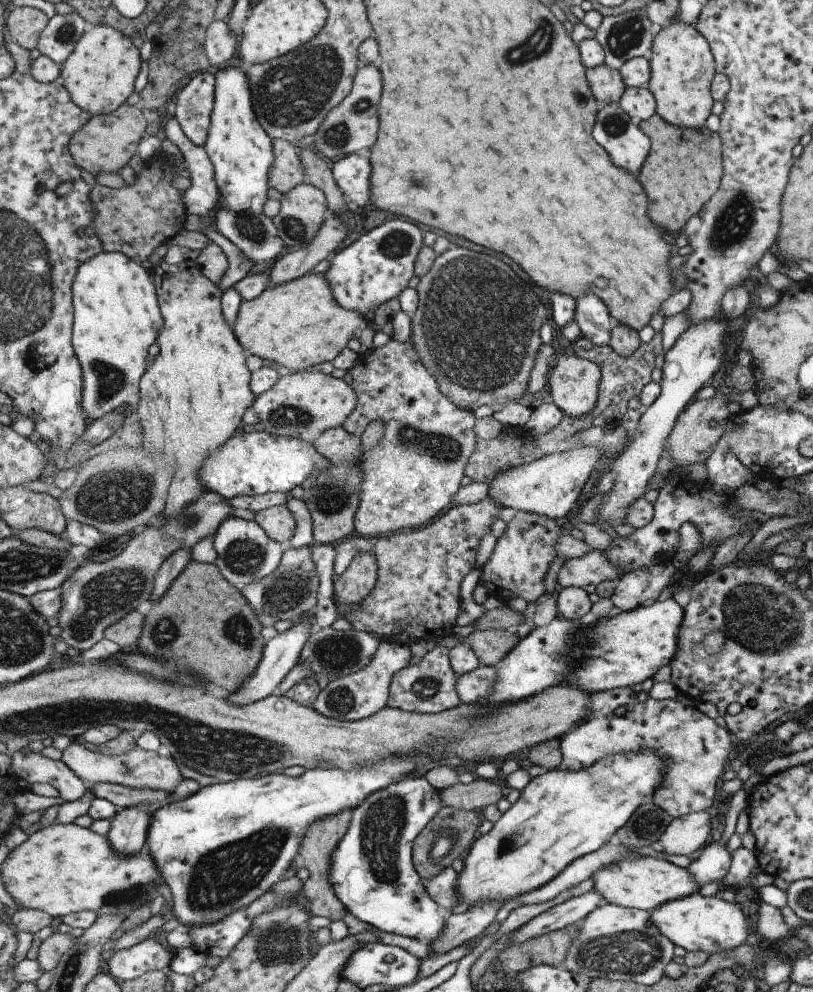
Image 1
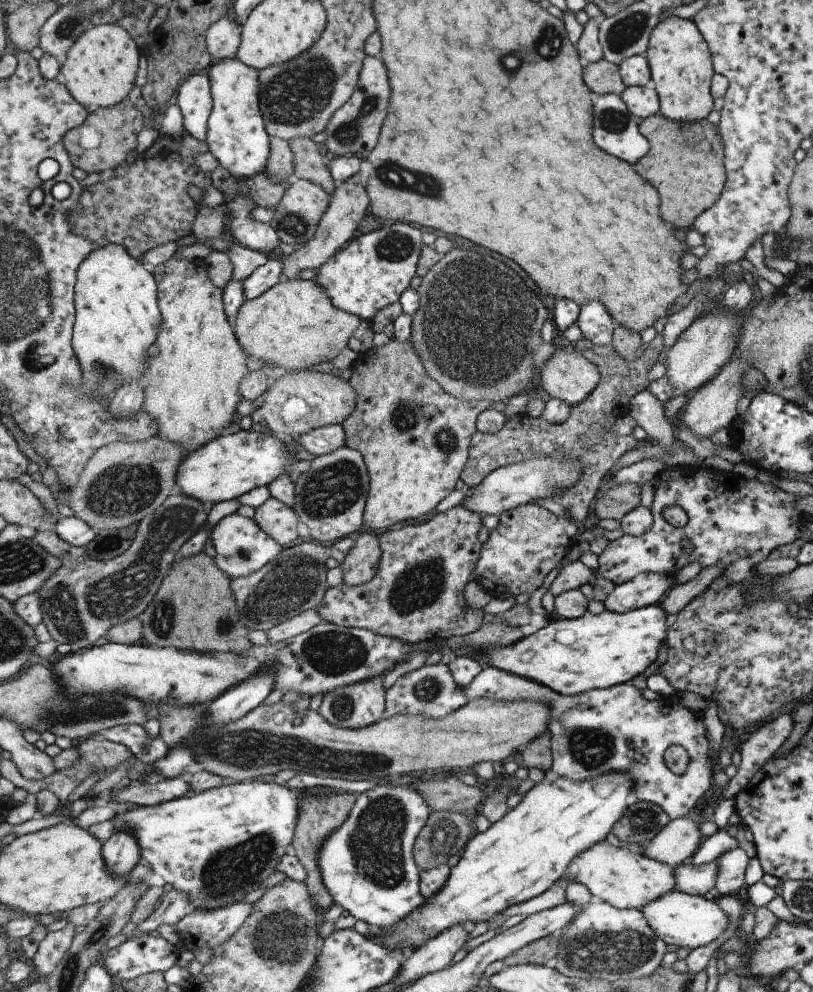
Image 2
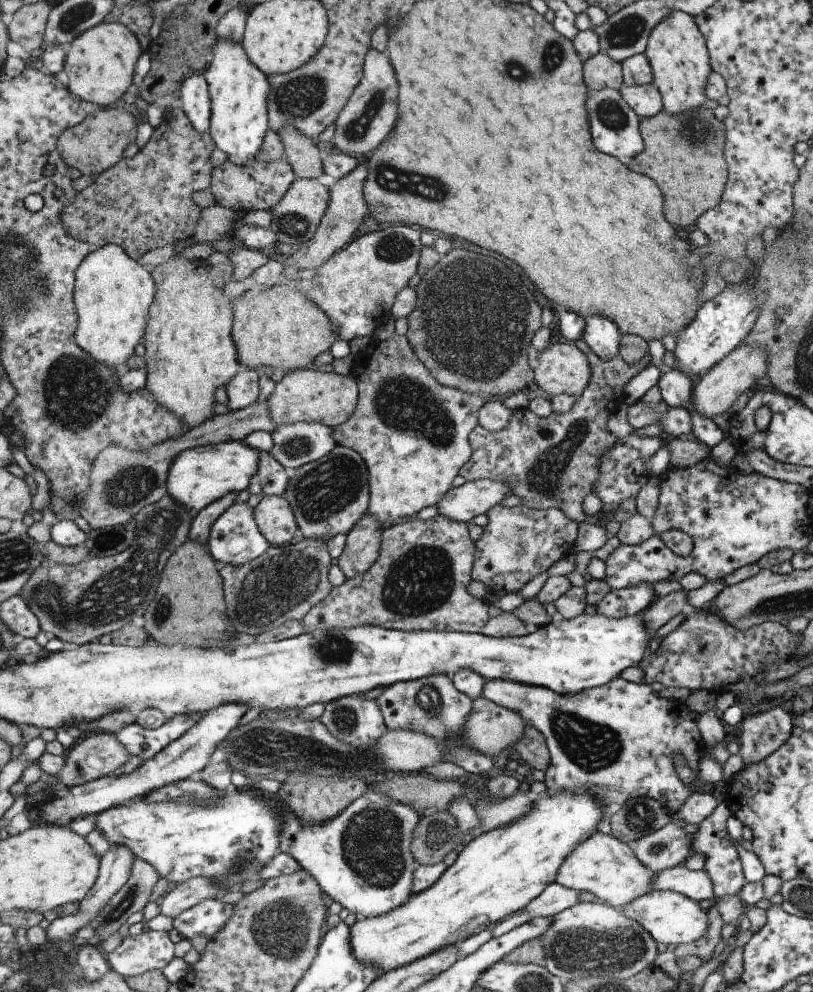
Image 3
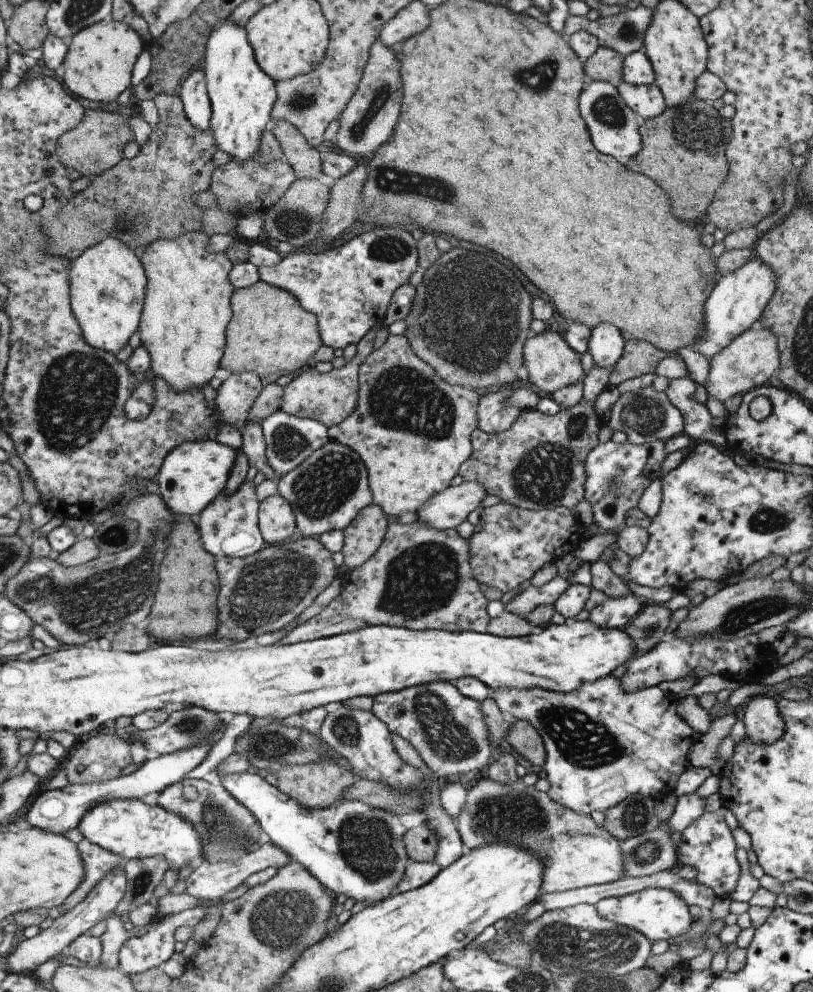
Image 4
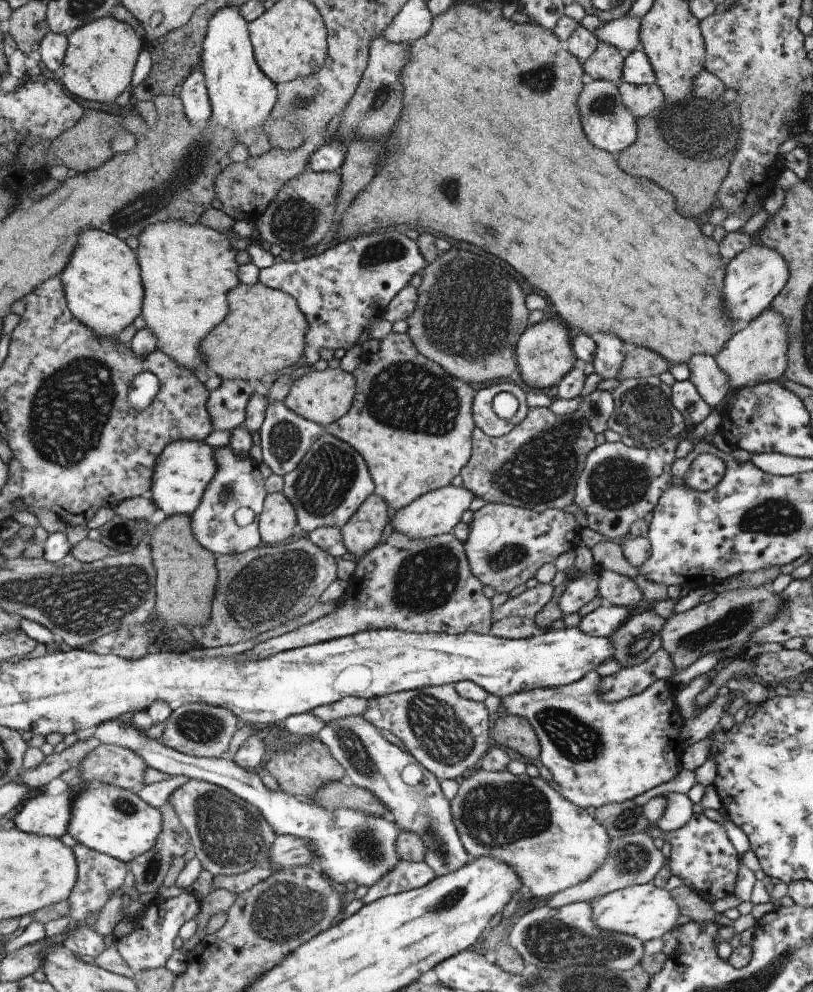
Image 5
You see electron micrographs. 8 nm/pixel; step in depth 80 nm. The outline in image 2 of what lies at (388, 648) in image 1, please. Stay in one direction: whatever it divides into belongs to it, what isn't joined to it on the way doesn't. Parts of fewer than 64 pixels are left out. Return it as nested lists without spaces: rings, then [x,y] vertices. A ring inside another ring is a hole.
[[[381,674],[373,680],[337,688],[325,694],[318,712],[331,724],[351,728],[351,730],[381,722],[387,710],[388,690],[383,690],[385,675]]]

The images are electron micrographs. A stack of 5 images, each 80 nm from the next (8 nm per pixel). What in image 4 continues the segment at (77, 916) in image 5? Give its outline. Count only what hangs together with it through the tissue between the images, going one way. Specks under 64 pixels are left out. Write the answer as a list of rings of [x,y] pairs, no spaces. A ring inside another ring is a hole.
[[[85,838],[79,839],[78,845],[84,858],[86,875],[84,881],[79,884],[79,888],[56,911],[55,916],[58,918],[80,905],[107,875],[116,869],[125,869],[128,863],[125,857],[105,850]]]

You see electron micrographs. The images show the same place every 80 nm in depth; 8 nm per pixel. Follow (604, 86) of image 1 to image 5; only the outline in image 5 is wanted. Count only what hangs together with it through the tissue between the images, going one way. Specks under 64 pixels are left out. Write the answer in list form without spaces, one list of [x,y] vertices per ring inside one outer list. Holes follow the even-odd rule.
[[[598,41],[595,50],[582,62],[584,77],[590,80],[603,78],[619,83],[622,76],[621,54],[613,46]]]

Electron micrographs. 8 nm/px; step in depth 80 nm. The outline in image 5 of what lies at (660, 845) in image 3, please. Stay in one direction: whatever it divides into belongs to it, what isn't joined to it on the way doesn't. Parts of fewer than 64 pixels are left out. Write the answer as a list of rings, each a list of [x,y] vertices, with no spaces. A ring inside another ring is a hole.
[[[645,832],[610,839],[608,857],[605,857],[604,861],[595,870],[592,870],[592,873],[584,881],[581,881],[580,884],[570,886],[568,889],[555,893],[549,899],[547,905],[553,908],[561,908],[569,903],[589,904],[593,899],[605,893],[610,893],[615,889],[624,889],[631,885],[649,883],[653,876],[667,862],[659,850],[660,842],[650,838]]]

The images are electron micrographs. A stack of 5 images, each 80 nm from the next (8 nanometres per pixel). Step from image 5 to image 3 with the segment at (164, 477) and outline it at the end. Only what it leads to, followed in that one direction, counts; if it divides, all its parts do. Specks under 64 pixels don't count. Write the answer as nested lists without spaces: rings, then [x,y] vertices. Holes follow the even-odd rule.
[[[239,440],[196,446],[183,450],[171,464],[169,478],[167,478],[167,495],[173,497],[178,503],[191,511],[201,512],[215,500],[223,498],[224,494],[237,492],[247,488],[252,481],[256,481],[261,470],[261,450],[251,448]]]

